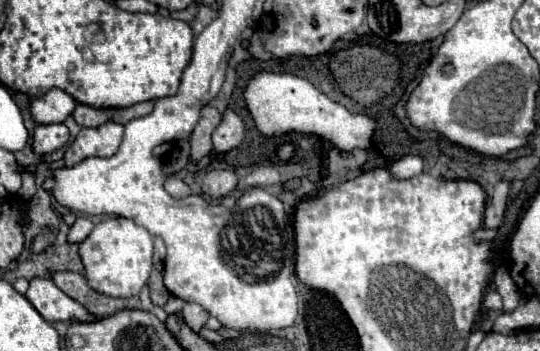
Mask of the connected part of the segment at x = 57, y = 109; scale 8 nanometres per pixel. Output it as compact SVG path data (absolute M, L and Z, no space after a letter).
M54 88L44 96L36 98L30 106L30 112L38 124L54 124L54 122L64 122L74 112L76 104L78 102L68 92Z

